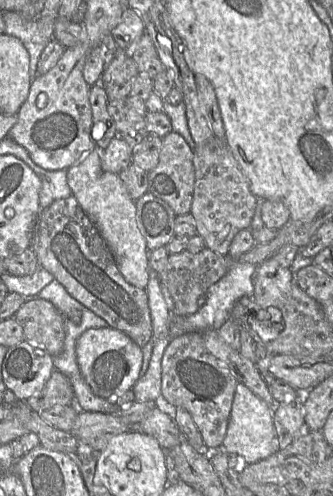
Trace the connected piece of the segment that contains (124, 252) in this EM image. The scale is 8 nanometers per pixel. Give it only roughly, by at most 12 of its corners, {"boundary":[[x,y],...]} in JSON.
{"boundary":[[93,149],[66,170],[124,279],[146,289],[135,201]]}

